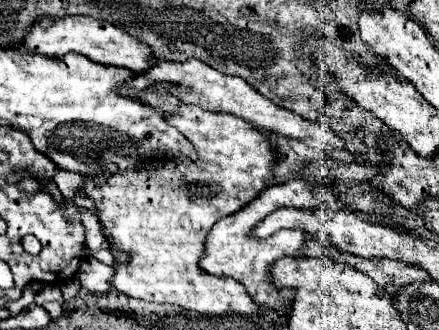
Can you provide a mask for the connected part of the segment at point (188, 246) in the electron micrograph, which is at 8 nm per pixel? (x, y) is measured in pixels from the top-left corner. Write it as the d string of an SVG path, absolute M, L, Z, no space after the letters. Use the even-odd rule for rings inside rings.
M183 106L175 114L167 114L167 120L171 126L175 126L183 136L191 140L195 146L199 158L183 160L167 158L165 164L151 164L147 168L137 168L131 172L117 172L109 180L85 180L85 188L79 190L95 200L95 204L101 208L99 220L107 228L107 232L113 236L115 244L131 254L131 262L125 266L113 264L115 278L111 280L113 288L119 292L141 298L147 302L167 302L177 304L185 310L197 310L201 314L225 314L225 312L239 312L239 314L255 314L261 310L261 306L247 296L245 286L235 282L233 278L225 276L213 276L205 272L199 262L205 256L205 240L209 230L215 222L219 222L225 216L231 216L233 212L241 210L245 204L255 200L269 184L267 180L273 178L273 168L279 160L277 146L269 142L267 134L257 128L255 124L241 120L237 116L225 114L225 112L205 112L199 106Z

